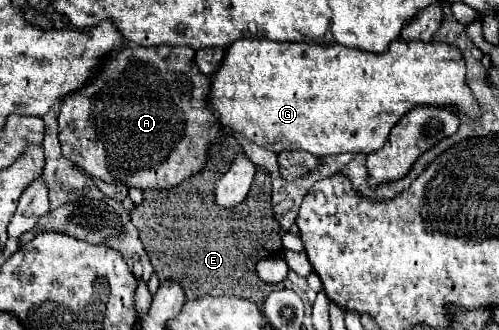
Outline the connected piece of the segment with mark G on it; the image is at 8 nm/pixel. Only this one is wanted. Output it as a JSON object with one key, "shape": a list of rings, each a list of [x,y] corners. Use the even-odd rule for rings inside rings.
{"shape":[[[235,40],[223,56],[221,66],[211,76],[209,108],[217,116],[221,128],[229,128],[257,146],[273,152],[305,150],[313,156],[339,152],[379,150],[389,130],[405,112],[419,104],[455,106],[467,116],[477,118],[477,102],[465,84],[465,62],[461,52],[451,44],[437,42],[405,42],[393,40],[383,54],[373,56],[357,48],[341,48],[341,44],[277,44],[271,40]]]}

